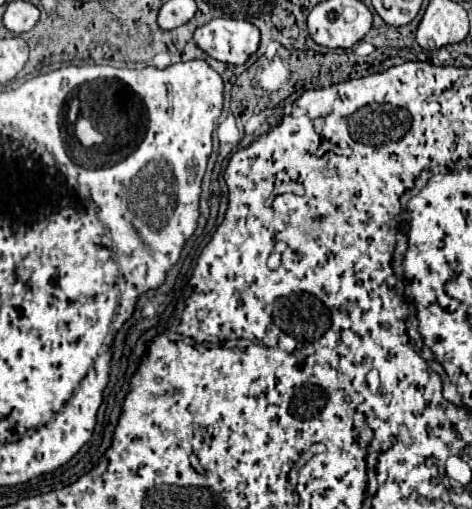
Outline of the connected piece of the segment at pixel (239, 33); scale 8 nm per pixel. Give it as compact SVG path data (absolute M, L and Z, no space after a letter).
M213 18L195 32L197 46L227 64L245 64L259 48L259 28L247 20Z

